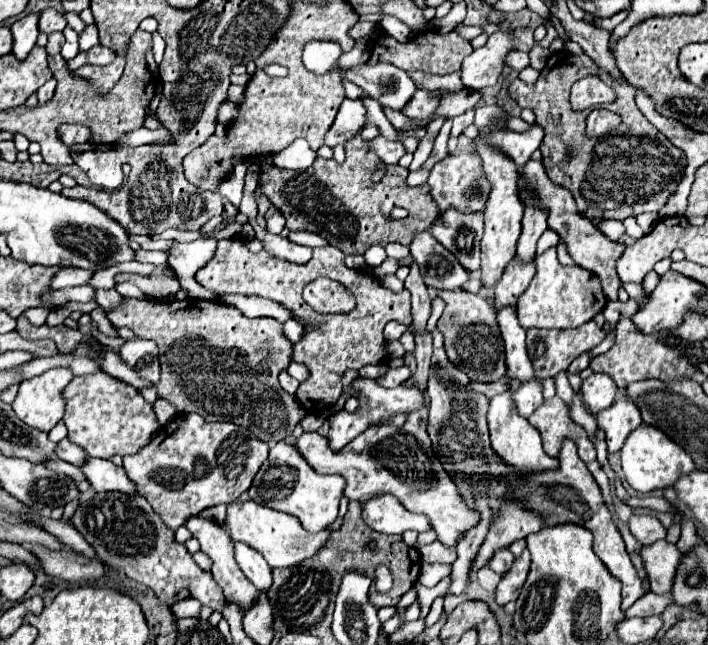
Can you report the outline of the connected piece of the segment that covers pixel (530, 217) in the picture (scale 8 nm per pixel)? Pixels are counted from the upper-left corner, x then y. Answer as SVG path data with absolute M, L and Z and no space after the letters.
M527 206L525 216L523 216L523 232L517 244L517 256L521 260L531 260L535 256L535 246L541 234L547 230L547 210Z

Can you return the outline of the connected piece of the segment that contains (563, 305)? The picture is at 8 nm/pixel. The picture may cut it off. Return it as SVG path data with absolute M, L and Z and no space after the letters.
M549 248L537 256L537 274L517 300L517 316L523 328L577 328L593 320L607 304L601 278L583 266L563 266L557 250Z

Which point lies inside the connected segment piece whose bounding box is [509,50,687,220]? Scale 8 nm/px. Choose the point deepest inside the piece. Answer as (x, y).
(632, 170)

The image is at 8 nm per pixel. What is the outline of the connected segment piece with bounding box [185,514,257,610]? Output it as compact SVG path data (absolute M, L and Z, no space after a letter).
M199 514L187 518L185 526L187 526L189 532L199 540L201 550L213 560L213 570L211 570L211 574L213 574L215 582L223 588L223 594L225 594L227 602L237 602L237 604L245 610L245 608L255 600L257 588L253 588L253 584L249 582L249 578L245 578L245 574L241 574L241 568L237 566L237 562L235 562L235 558L233 558L233 546L231 546L229 534L227 534L217 522L207 520L207 518L199 516Z

